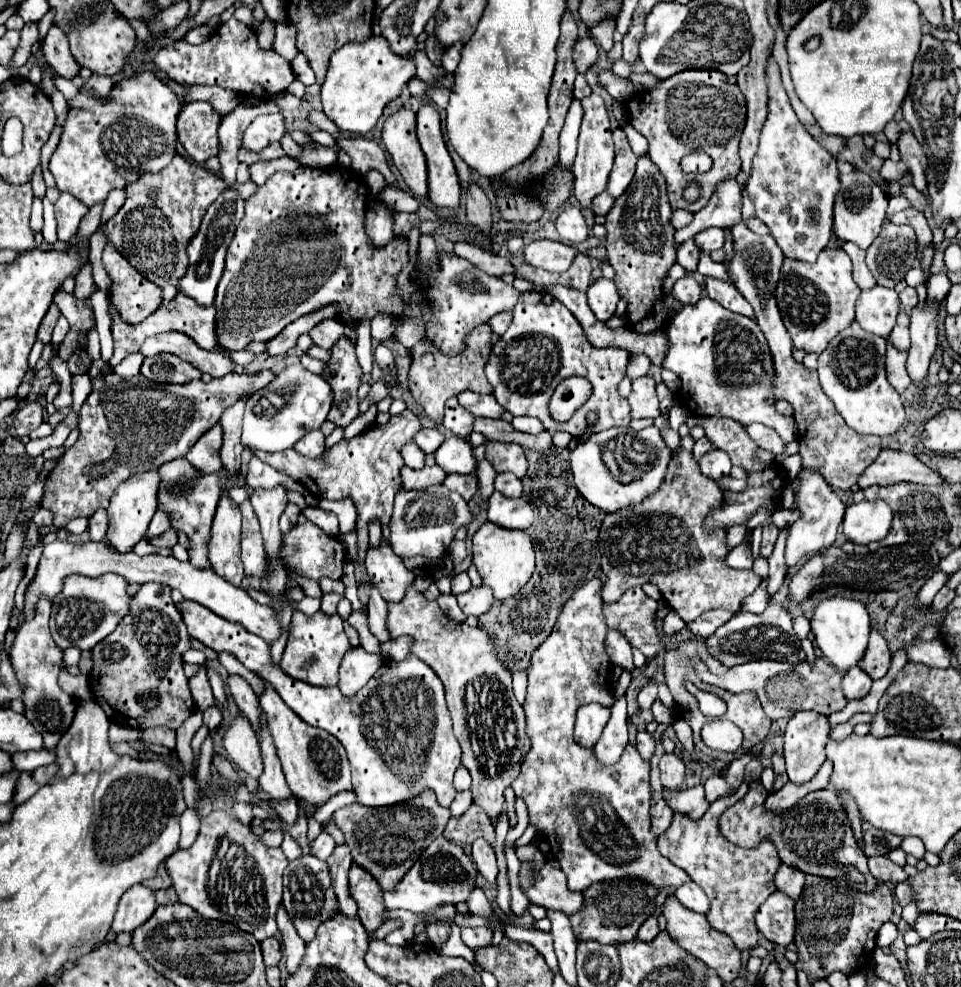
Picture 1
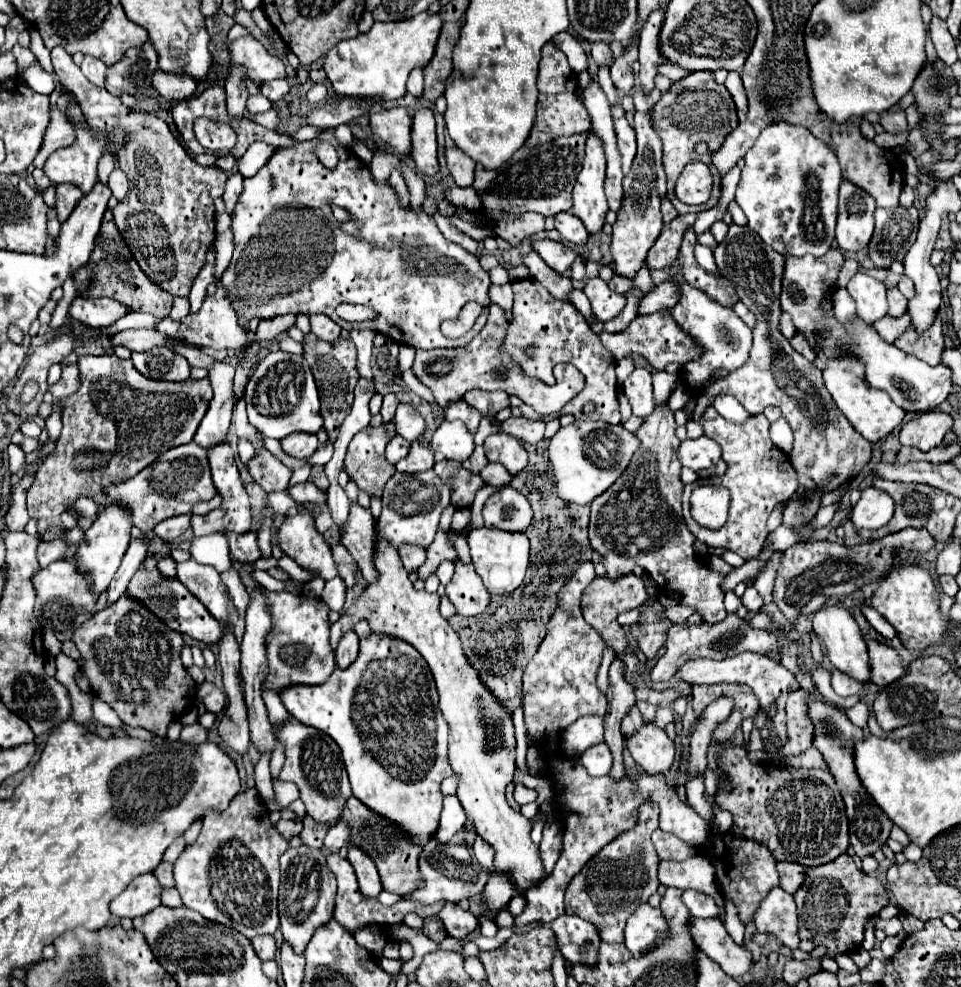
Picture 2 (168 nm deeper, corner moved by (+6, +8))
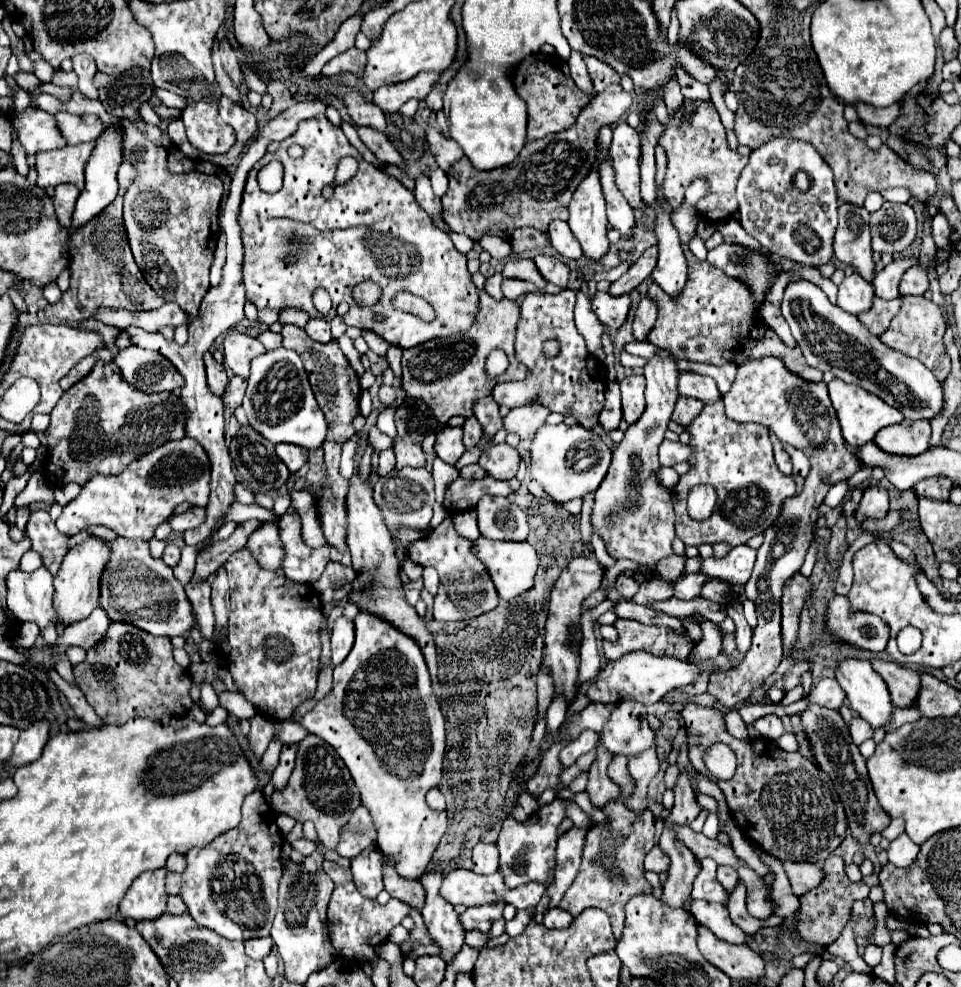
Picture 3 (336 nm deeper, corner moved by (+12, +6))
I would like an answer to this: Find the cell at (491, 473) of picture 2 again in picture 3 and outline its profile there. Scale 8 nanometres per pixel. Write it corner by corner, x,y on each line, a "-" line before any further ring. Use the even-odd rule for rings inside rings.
472,463
472,465
462,467
460,477
464,477
464,479
480,479
480,477
488,477
488,473
484,473
484,469
480,469
478,463

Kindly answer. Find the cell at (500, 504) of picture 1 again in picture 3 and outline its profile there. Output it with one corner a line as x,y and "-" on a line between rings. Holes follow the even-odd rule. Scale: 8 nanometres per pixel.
480,497
476,513
484,537
502,541
524,541
528,537
528,517
508,497

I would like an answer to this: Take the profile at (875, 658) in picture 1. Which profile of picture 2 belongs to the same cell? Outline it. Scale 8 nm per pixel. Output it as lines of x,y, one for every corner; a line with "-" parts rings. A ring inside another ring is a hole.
870,641
868,643
868,655
870,655
870,663
872,663
874,683
880,689
902,679
908,671
908,667
902,665
898,653
888,645
882,645
878,641

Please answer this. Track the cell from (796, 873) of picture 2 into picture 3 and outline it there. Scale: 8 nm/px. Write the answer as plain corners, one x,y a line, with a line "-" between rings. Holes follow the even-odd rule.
786,861
784,863
784,871
790,879
790,885
792,885
792,893
794,895
804,895
808,893
810,889
818,887
824,873
822,873
822,867
820,865
812,865
812,863
792,863
792,861

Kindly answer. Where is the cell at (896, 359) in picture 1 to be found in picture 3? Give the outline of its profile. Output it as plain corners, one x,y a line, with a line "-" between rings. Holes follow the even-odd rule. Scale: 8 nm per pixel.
876,297
872,309
870,309
868,313
864,313
864,315
858,315
858,319
866,325
866,329
868,329
870,333
878,335
878,333
882,333
884,327
890,325
892,317
900,311
900,305
902,305
900,299
884,301
884,299
878,299
878,297

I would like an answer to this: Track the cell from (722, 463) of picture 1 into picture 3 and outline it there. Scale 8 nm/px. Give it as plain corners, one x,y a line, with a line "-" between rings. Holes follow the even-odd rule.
664,441
660,445
660,463
664,467
672,467
676,463
682,463
682,461
688,461
692,457
694,449
692,445
684,445
684,443
672,443
672,441

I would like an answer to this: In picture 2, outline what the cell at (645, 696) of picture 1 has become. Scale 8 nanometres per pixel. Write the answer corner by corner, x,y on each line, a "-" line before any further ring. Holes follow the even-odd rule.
728,613
722,623
702,623
702,627
688,627
684,625
672,625
668,631
668,643
666,643
666,653
658,659
654,665
650,677
652,679
670,679
670,675
676,671
678,665
698,659
698,657
708,657
708,659
726,659
734,657
742,651
754,651
754,653
766,653
766,651
780,651
782,653
782,665
786,665
794,675
798,675
802,669
798,667
798,645
794,641
788,641
786,635
774,635
766,631
756,631
748,625
746,619
740,619
734,613

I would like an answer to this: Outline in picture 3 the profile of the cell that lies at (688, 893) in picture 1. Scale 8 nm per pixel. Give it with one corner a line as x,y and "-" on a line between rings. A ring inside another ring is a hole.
690,901
690,913
694,915
694,919
708,927
718,939
724,939
728,943
746,943
748,935
744,931
740,931
740,927
736,927
730,921
728,909
720,903
710,903
710,901

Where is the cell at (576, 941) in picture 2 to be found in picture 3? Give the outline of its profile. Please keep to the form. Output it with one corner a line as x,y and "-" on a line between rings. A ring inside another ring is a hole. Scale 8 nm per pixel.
554,907
554,909
548,909
548,913
544,913
544,925
548,929
566,929
570,923
572,923
572,915
566,913
564,909
560,907

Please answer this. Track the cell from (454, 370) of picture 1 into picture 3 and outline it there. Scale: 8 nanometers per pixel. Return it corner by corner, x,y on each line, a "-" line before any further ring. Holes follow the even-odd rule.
480,291
480,313
466,333
448,339
426,341
424,345
402,351
402,385
406,393
414,399
424,401
440,423
448,423
448,419
454,415
472,415
474,401
490,395
494,385
498,383
496,379
488,379
484,371
484,361
492,349
506,351
510,359
510,371
502,377
502,381
528,379
528,369
524,369
524,365
520,365
514,357
514,335
518,317
520,309
514,301
494,301
486,291

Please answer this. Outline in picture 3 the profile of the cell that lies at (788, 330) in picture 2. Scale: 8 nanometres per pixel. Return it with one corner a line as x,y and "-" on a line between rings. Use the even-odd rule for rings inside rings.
782,272
774,282
774,285
766,295
765,299
767,302
774,305
781,305
781,301
784,295
785,288
789,284
790,278
788,273

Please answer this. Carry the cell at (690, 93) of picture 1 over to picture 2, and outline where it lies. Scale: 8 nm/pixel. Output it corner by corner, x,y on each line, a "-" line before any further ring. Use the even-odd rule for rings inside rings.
698,71
698,73
690,73
686,79
676,81
672,85
672,89
668,93
662,95
662,99
654,105
654,129
658,131
662,143
664,143
664,171
668,177
668,199
672,201
672,205
676,207
676,211
680,215
684,213
698,213
700,209
710,209
718,203
720,199
720,173
716,171
716,167
712,165
712,153
718,151
726,139
726,135
738,125
738,117
736,117
736,107
734,101
730,99
730,93
726,91
724,85
718,85
712,79
710,71
-
698,143
706,143
708,145
708,153
706,155
698,155
694,151
694,147
-
698,159
702,163
706,163
714,175
714,191
712,191
712,199
704,205
686,205
682,201
678,201
678,197
674,195
674,183
678,179
678,175
682,173
682,169
686,167
688,161

